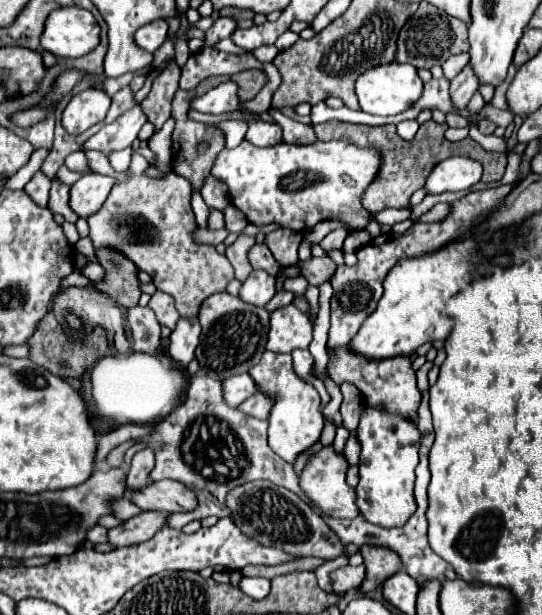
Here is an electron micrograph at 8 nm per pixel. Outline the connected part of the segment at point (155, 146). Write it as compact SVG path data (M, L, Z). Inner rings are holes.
M171 117L161 127L161 131L149 141L149 149L157 155L157 161L161 161L161 163L157 163L157 169L163 173L167 173L167 167L163 167L163 165L167 165L167 161L171 159L171 133L173 133L173 129L175 129L175 119Z

